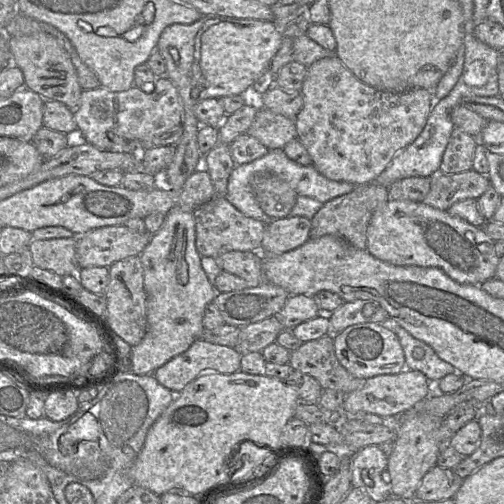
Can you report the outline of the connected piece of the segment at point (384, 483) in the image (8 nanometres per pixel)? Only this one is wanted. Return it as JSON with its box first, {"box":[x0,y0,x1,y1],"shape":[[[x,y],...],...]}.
{"box":[352,445,391,503],"shape":[[[368,445],[352,457],[352,487],[364,490],[373,503],[391,497],[391,486],[387,478],[388,457],[378,445]]]}

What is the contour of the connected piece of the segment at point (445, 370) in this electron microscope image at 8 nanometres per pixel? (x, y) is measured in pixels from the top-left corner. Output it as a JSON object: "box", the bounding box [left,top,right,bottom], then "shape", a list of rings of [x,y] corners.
{"box":[385,318,456,385],"shape":[[[391,318],[385,326],[399,338],[405,356],[405,369],[421,371],[433,385],[446,375],[456,372],[454,366],[441,359],[431,346],[412,336]]]}

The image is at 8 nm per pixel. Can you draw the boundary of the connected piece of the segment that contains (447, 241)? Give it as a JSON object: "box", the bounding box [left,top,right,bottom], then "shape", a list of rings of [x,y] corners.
{"box":[367,199,500,285],"shape":[[[389,199],[372,216],[367,229],[367,252],[395,266],[436,267],[461,284],[481,285],[495,278],[500,256],[483,230],[422,202]]]}

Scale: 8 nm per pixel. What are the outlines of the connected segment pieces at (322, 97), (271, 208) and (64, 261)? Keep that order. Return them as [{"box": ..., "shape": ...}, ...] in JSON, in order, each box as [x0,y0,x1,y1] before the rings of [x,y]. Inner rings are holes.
[{"box":[294,55,435,186],"shape":[[[336,55],[307,68],[301,93],[303,107],[294,120],[297,138],[310,155],[312,166],[329,180],[356,186],[373,182],[396,154],[415,141],[435,102],[423,88],[401,93],[375,89],[360,81]]]},{"box":[250,172,298,220],"shape":[[[269,172],[255,173],[250,186],[260,208],[273,220],[287,218],[298,197],[285,180]]]},{"box":[29,236,77,277],"shape":[[[77,236],[32,240],[29,250],[34,266],[53,271],[61,277],[77,273],[76,243]]]}]

